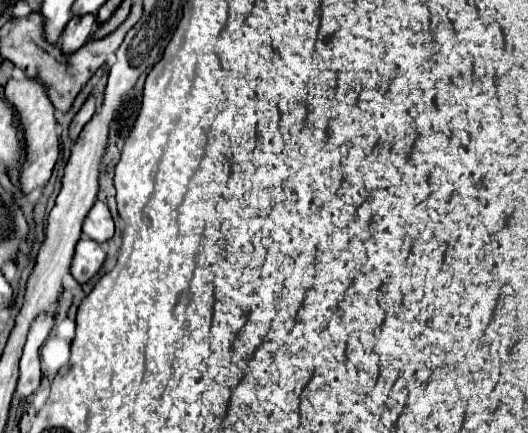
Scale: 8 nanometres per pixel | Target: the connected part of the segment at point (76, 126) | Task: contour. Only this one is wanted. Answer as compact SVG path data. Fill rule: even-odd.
M91 96L91 98L87 98L87 102L83 104L83 108L75 114L75 118L73 118L71 126L69 126L69 138L71 138L73 142L77 140L79 132L83 130L83 126L93 118L93 114L95 114L95 98Z

